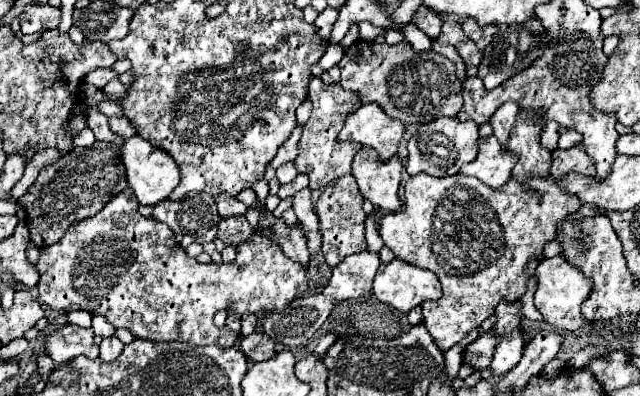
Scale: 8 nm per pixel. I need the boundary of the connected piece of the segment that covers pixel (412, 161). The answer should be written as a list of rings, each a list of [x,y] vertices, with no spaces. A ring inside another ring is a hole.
[[[437,118],[429,124],[421,124],[417,134],[407,142],[407,172],[409,174],[431,174],[431,176],[451,176],[467,162],[473,162],[477,156],[477,124],[459,122],[455,118]]]

